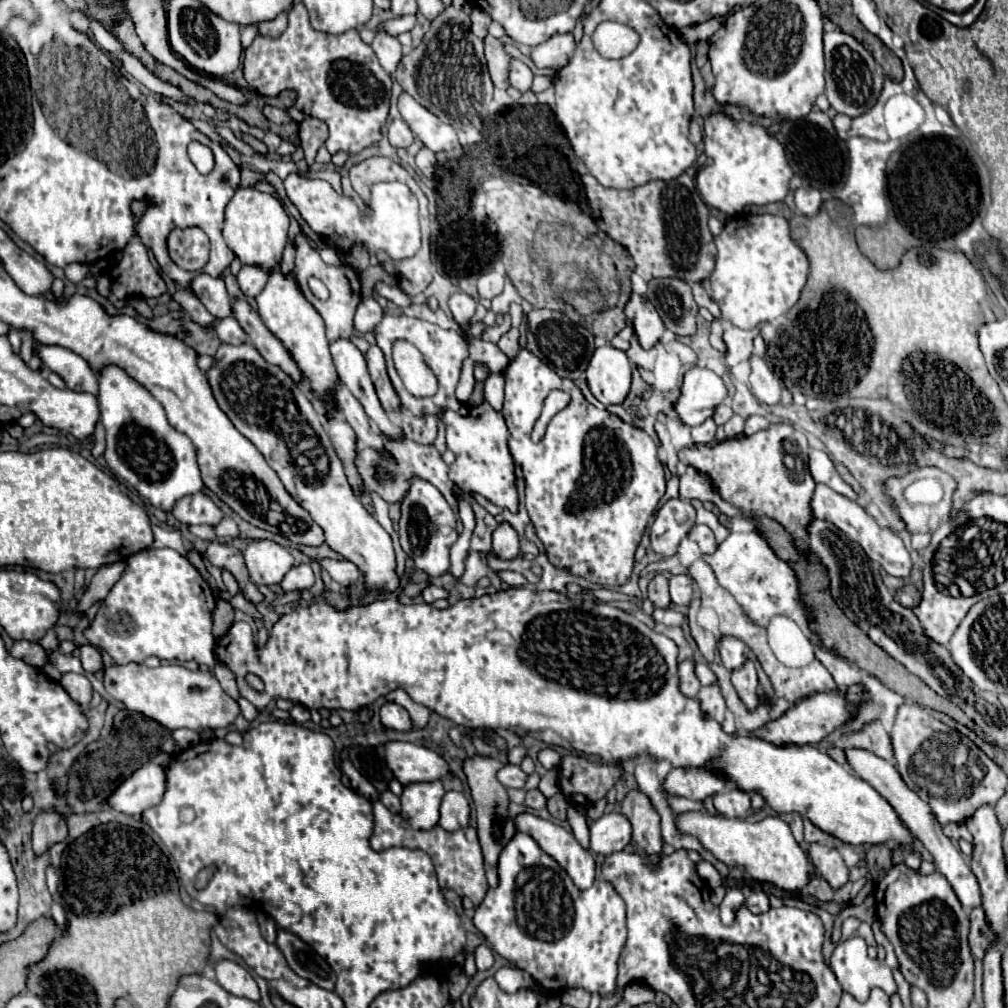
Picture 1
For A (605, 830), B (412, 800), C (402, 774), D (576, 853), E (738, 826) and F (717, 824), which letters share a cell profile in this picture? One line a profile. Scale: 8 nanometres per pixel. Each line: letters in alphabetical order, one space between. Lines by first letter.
A
B
C
D
E F

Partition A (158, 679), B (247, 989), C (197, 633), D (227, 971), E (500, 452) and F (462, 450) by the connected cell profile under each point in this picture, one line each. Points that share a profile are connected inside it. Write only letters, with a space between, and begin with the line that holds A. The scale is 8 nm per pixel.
A
B D
C
E F

